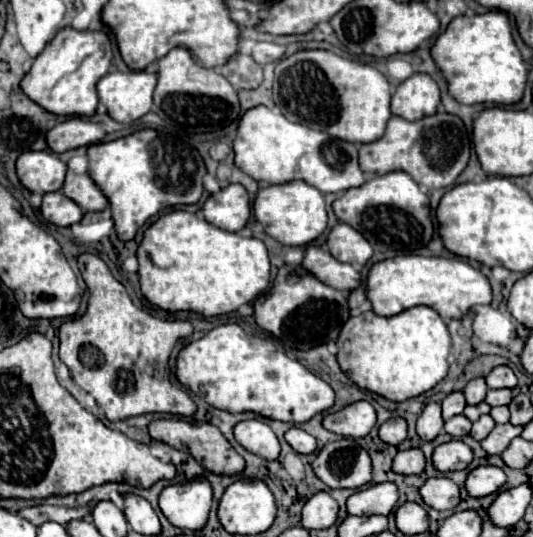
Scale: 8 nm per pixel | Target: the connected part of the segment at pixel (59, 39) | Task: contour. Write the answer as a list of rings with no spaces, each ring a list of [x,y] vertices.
[[[62,28],[46,44],[46,48],[36,56],[30,72],[22,78],[20,88],[40,108],[46,108],[46,112],[54,112],[56,116],[92,116],[98,106],[96,82],[98,78],[108,74],[110,66],[112,66],[112,44],[104,32],[80,32],[74,28]]]

